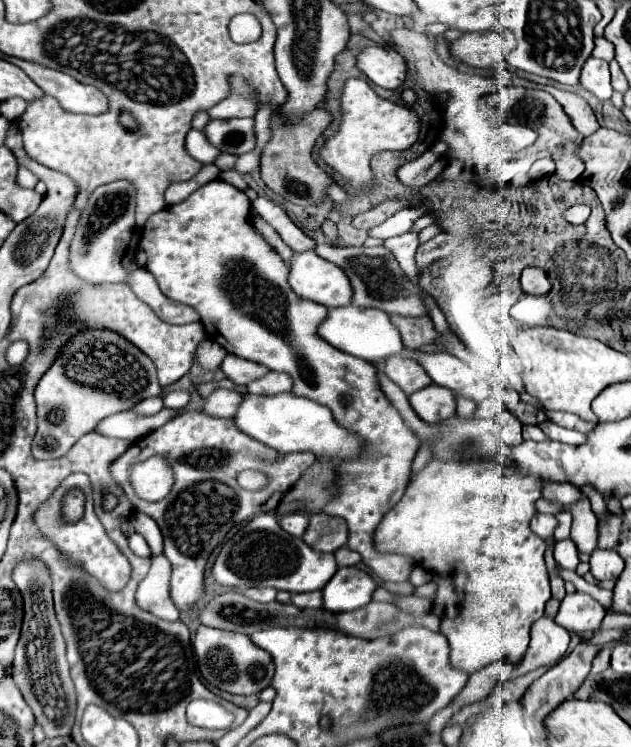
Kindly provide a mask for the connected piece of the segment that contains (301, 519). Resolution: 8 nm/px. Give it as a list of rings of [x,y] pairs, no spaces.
[[[291,512],[291,514],[285,514],[279,518],[279,524],[285,532],[289,532],[291,536],[297,536],[301,538],[307,530],[307,524],[309,524],[309,514],[303,514],[303,512]]]

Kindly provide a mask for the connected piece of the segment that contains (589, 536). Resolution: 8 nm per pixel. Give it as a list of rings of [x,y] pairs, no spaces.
[[[579,500],[579,504],[571,504],[573,526],[571,540],[583,554],[591,554],[597,548],[597,518],[591,510],[589,500]]]

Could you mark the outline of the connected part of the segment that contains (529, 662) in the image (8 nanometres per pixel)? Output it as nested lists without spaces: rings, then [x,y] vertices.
[[[541,616],[531,626],[531,646],[519,666],[513,670],[511,678],[527,674],[545,664],[557,664],[557,660],[565,654],[569,640],[571,636],[563,626],[555,624],[555,620],[549,616]]]

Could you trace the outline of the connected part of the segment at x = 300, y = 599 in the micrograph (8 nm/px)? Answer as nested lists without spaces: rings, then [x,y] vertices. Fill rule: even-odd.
[[[319,590],[315,592],[305,592],[305,594],[293,594],[291,596],[291,602],[299,608],[321,608],[323,604],[323,594]]]

